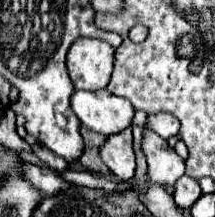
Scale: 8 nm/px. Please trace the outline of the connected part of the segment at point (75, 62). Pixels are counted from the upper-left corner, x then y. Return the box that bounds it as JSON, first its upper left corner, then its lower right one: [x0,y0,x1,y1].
[67,38,115,90]

